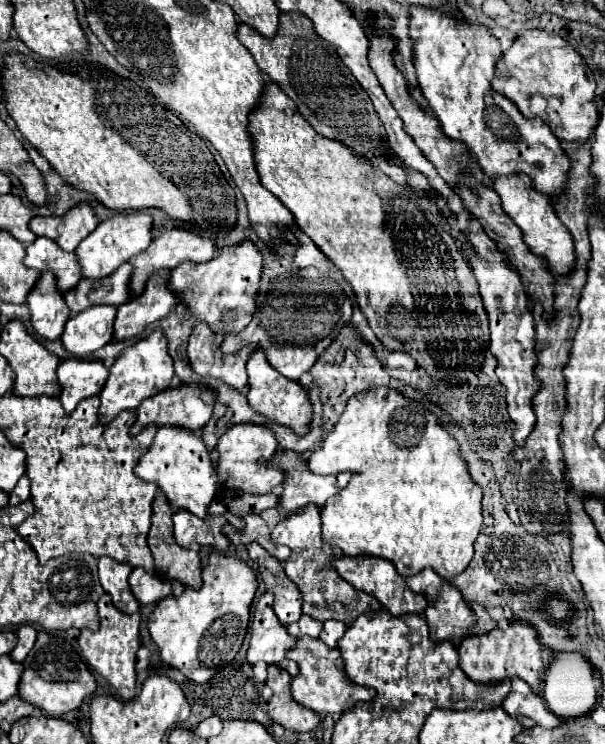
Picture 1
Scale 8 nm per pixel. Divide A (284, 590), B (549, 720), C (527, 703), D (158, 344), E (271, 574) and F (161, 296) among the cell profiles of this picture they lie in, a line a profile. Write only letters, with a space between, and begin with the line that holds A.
A E
B C
D
F

